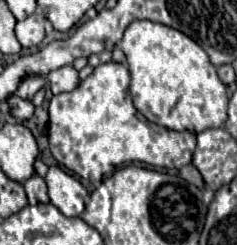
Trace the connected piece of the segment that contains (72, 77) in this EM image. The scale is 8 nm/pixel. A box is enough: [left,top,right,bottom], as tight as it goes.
[48,65,80,95]

